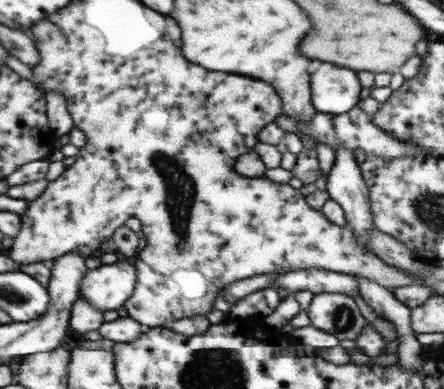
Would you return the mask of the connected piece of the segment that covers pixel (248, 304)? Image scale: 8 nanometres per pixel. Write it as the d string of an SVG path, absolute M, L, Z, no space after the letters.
M261 288L234 302L229 311L229 318L233 320L247 320L254 314L271 315L282 299L276 288Z

